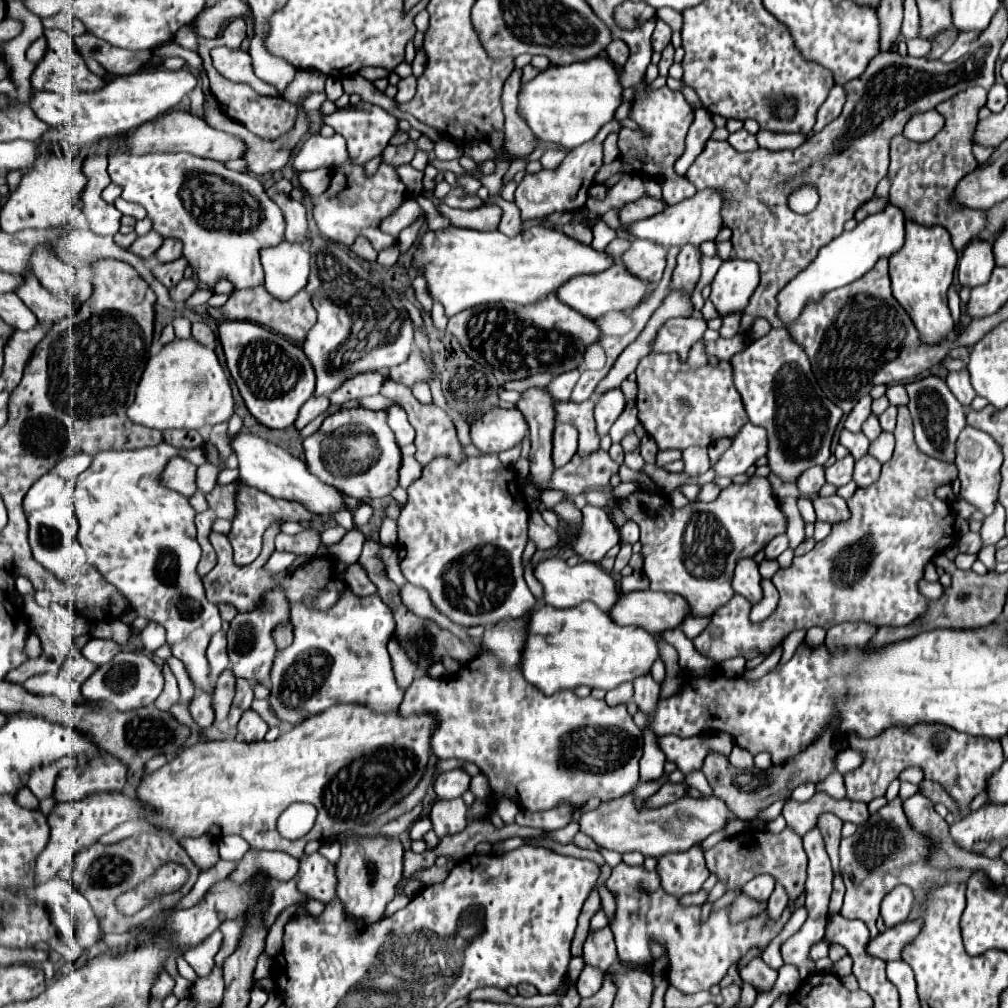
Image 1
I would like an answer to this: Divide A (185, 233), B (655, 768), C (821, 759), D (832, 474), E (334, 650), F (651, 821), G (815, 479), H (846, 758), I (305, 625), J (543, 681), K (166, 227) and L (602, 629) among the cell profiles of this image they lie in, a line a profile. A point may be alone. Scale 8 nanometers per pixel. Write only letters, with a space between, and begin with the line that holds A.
A K
B
C
D
E I
F
G
H
J L

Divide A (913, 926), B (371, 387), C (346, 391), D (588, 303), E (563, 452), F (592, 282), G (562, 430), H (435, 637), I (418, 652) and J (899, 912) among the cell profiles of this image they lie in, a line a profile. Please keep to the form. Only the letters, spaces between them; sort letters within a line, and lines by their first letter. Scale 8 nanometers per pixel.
A
B C
D F
E G
H I
J

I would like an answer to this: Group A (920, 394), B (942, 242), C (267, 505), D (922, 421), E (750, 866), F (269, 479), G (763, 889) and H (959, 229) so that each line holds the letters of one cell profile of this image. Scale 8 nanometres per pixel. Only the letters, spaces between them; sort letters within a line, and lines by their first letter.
A D
B
C
E
F
G
H

